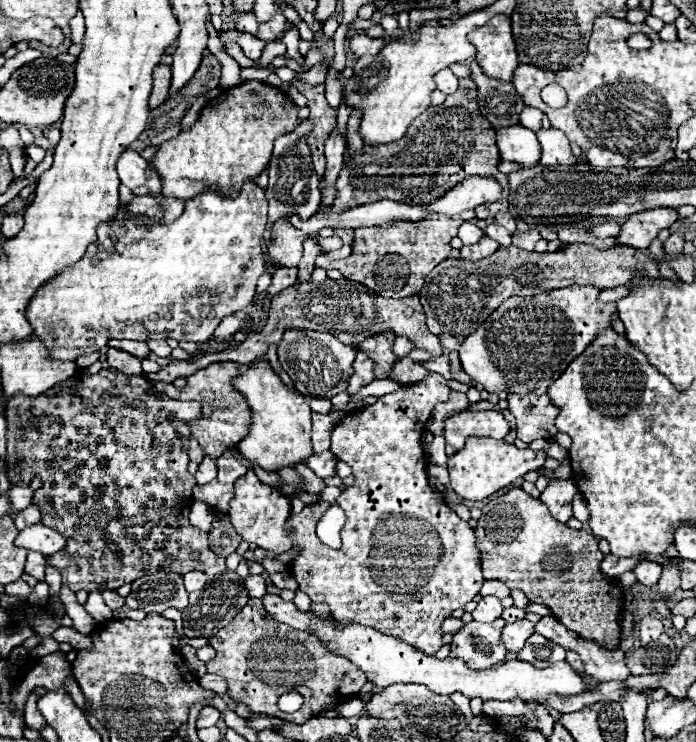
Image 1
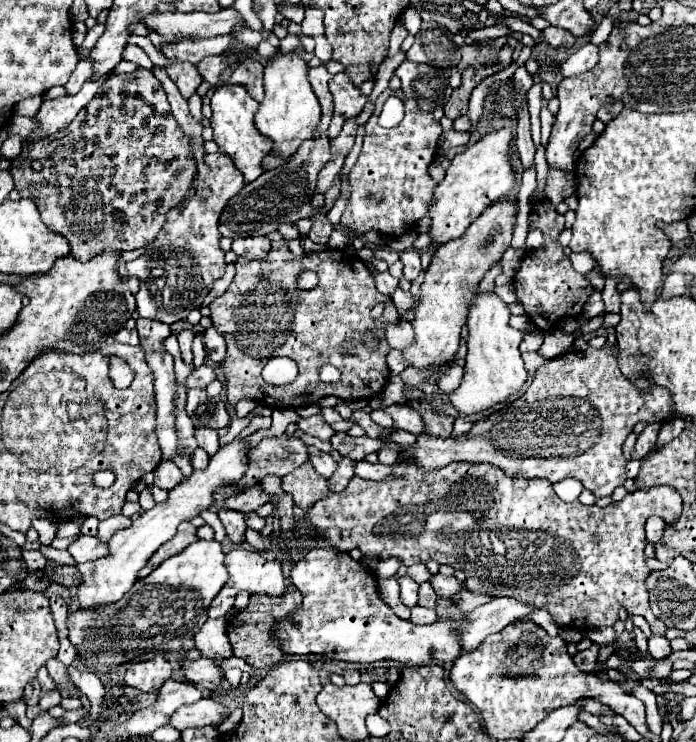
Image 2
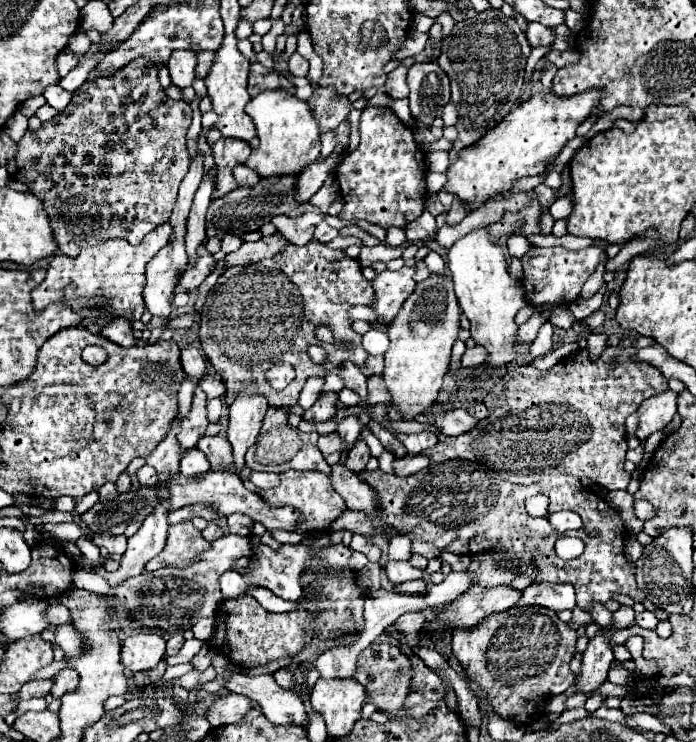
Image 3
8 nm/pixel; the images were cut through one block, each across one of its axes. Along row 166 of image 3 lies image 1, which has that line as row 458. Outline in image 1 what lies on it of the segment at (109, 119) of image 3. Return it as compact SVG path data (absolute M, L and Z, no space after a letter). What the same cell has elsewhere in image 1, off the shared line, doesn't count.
M78 370L70 380L64 380L62 384L54 384L50 392L42 392L42 396L12 396L6 400L6 440L8 440L8 480L12 486L32 486L34 496L32 504L38 506L42 512L42 524L48 528L54 528L62 536L66 536L66 550L50 556L50 566L56 568L62 576L62 584L70 590L116 590L122 584L132 584L140 576L148 576L154 572L204 572L206 576L218 576L226 570L224 558L214 554L208 548L208 536L204 532L198 532L196 528L190 528L188 524L188 512L192 504L192 488L196 486L196 478L188 472L188 448L186 440L190 440L190 428L188 422L200 416L200 404L198 402L182 402L182 400L170 400L166 394L158 392L150 382L146 382L144 376L126 376L116 370L100 370L98 374L88 374L84 370Z

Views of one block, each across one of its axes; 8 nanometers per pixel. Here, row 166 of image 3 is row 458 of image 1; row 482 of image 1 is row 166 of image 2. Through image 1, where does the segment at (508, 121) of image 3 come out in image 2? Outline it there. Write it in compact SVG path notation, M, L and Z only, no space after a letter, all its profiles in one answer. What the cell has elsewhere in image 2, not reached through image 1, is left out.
M502 128L486 134L476 144L470 144L462 154L458 154L450 162L450 168L446 170L446 178L434 188L432 204L428 210L428 216L432 220L428 230L432 246L440 246L464 236L466 228L490 204L502 200L508 194L508 190L516 184L510 166L510 154L512 154L512 136L508 128Z

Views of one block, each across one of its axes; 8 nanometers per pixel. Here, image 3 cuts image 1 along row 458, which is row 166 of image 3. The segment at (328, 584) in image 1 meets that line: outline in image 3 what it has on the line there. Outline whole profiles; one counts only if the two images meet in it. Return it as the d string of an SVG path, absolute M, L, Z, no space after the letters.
M386 106L364 108L360 136L362 140L358 150L346 156L336 168L344 200L344 208L338 218L364 218L382 228L406 228L406 224L414 222L424 212L422 180L426 172L426 156L418 150L412 128L402 124L400 118Z

